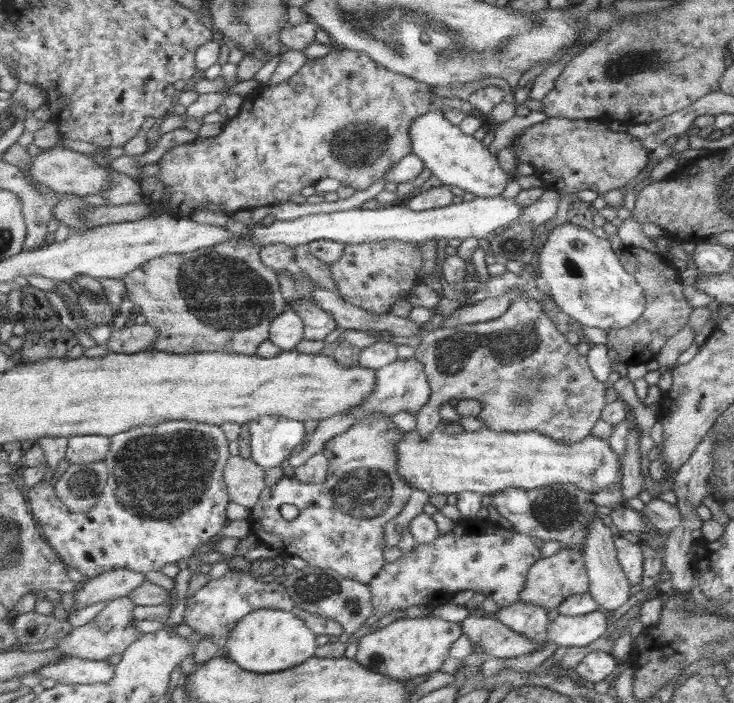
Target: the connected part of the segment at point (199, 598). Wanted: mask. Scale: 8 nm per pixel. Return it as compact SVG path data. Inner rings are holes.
M229 570L219 579L212 579L204 587L188 598L185 603L183 624L191 627L202 637L213 636L216 639L222 636L229 637L237 624L250 612L259 611L262 608L281 609L293 612L295 616L305 620L308 628L319 635L341 636L344 626L334 618L327 618L302 609L296 600L289 596L288 588L276 581L259 582L257 577L253 578L249 572L238 572Z

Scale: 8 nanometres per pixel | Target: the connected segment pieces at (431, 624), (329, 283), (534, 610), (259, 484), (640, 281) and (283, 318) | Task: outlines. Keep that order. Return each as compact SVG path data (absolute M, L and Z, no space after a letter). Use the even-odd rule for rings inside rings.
M432 616L394 620L388 626L360 638L355 659L364 668L393 680L429 676L441 670L445 660L451 656L453 644L458 642L463 631L463 626L457 622L447 622Z
M299 245L296 249L296 269L303 270L311 281L319 288L335 293L340 292L340 287L331 273L331 266L311 254L309 245Z
M517 600L509 606L499 607L495 612L496 621L507 626L513 633L521 634L534 644L546 642L548 618L545 608Z
M229 457L225 467L225 482L233 502L252 509L260 502L265 487L266 469L251 457Z
M624 245L619 254L619 263L636 284L643 290L645 308L641 316L625 328L605 330L606 347L615 349L624 364L647 363L652 360L664 342L687 324L693 306L682 296L682 285L686 281L683 273L677 272L669 260L647 250Z
M288 309L272 322L270 331L269 341L283 351L293 350L305 338L304 321L297 312Z

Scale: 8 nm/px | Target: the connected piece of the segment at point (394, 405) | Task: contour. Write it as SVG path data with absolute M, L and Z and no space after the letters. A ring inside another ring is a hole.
M398 358L395 362L380 368L377 371L377 387L373 389L373 394L365 399L365 402L345 411L346 416L352 418L363 418L372 413L389 413L397 414L397 412L418 412L427 404L431 396L431 385L429 384L427 374L425 372L425 364L417 358Z

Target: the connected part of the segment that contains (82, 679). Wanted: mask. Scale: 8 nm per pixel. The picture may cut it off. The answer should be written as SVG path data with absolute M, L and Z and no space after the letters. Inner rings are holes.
M70 655L39 668L34 674L41 680L56 680L57 684L91 685L109 682L116 675L114 666L103 660L88 660Z

